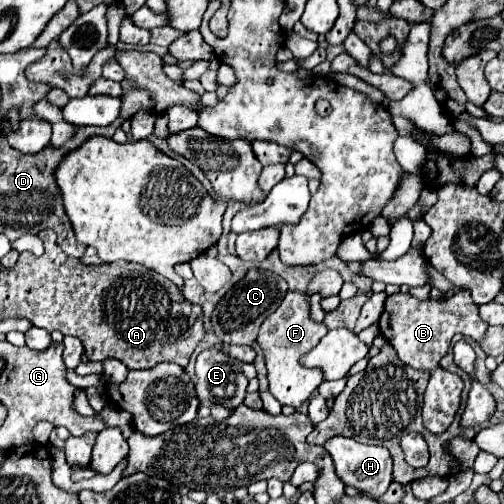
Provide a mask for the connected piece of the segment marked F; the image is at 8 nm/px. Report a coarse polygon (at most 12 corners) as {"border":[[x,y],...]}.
{"border":[[288,292],[262,322],[270,392],[298,408],[322,370],[302,366],[328,328]]}

